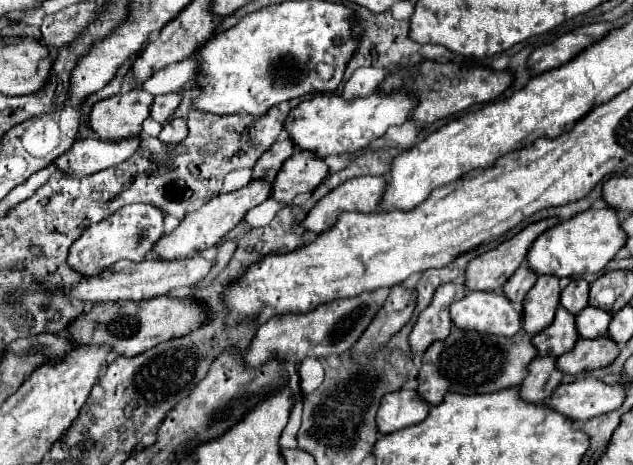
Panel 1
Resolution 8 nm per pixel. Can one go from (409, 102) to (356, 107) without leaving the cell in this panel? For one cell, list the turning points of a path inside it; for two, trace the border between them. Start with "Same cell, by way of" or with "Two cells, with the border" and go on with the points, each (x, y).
Same cell, by way of (366, 123)

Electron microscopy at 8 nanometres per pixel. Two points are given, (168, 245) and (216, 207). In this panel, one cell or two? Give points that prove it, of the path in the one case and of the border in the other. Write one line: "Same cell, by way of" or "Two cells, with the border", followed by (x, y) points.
Same cell, by way of (192, 228)

